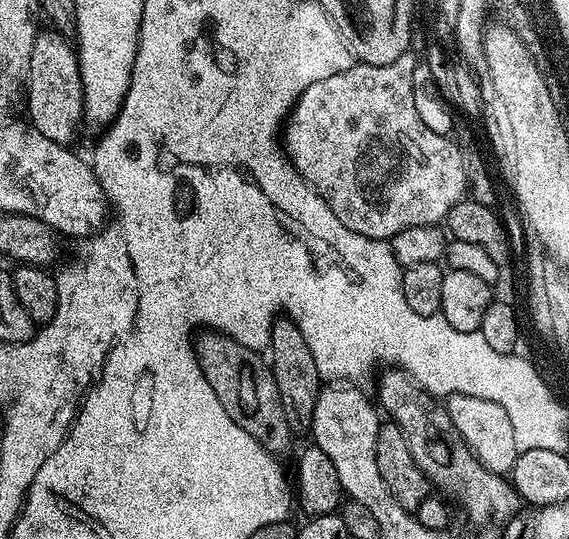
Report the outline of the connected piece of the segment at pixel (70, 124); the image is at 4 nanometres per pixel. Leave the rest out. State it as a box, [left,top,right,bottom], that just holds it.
[24,30,83,145]

